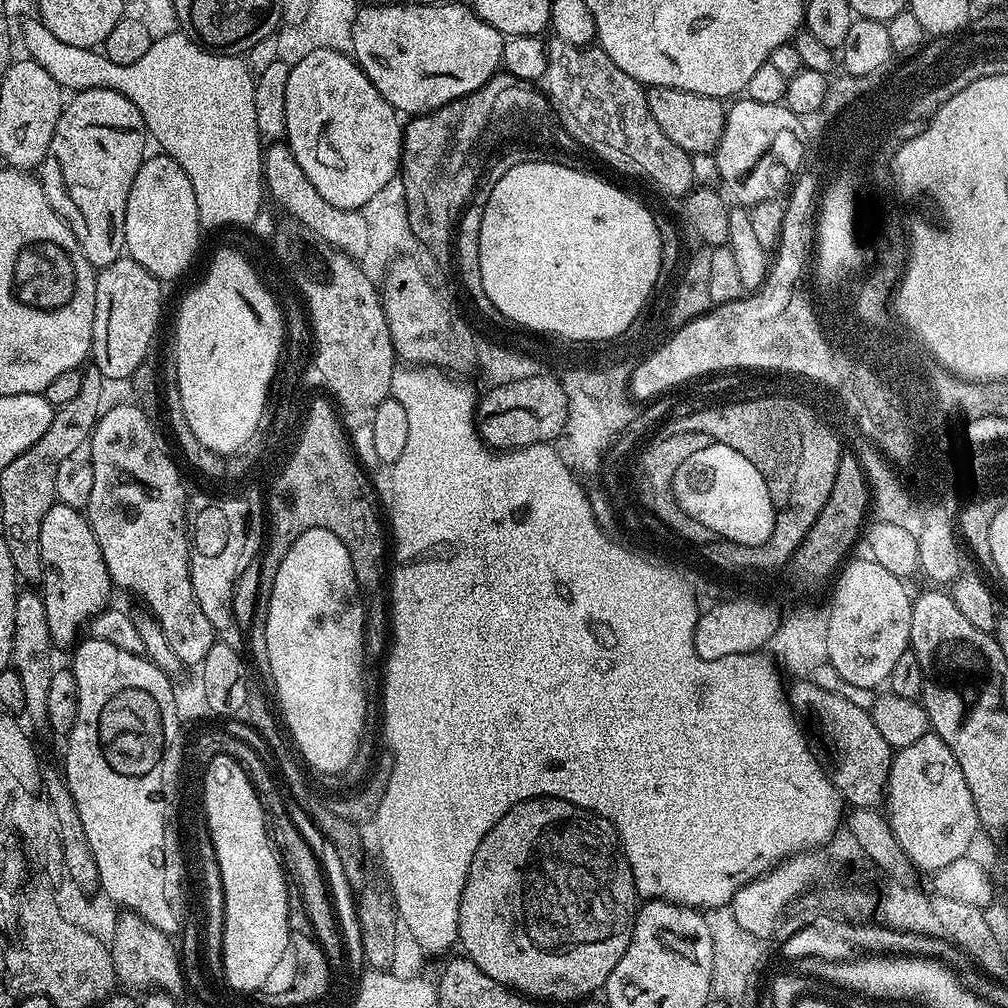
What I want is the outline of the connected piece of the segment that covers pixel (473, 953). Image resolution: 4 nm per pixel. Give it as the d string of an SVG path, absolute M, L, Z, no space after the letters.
M539 796L526 802L518 802L498 821L482 838L478 850L474 850L474 862L470 862L470 870L466 878L466 886L462 890L462 902L460 903L460 938L458 941L463 955L479 966L494 982L505 984L507 988L527 996L537 1002L543 1000L572 1000L583 1001L591 997L591 992L599 993L614 966L626 954L626 946L632 941L632 931L636 925L636 913L638 911L638 897L636 883L632 877L632 871L628 865L628 859L624 857L622 845L619 839L614 838L612 823L588 812L584 808L574 806L565 800L559 800L553 796Z

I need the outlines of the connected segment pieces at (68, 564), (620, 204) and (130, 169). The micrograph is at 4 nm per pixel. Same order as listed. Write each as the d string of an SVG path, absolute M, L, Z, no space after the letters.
M56 502L42 520L38 543L40 560L44 563L42 597L49 638L56 646L75 645L88 621L109 607L108 599L114 591L112 576L102 558L98 538L94 538L94 530L88 525L88 517L79 508Z
M519 162L506 169L505 173L498 177L495 181L497 183L492 188L492 193L488 196L488 201L483 201L482 207L484 213L482 214L482 230L484 233L484 284L486 285L486 300L489 304L499 304L500 309L504 313L510 314L518 322L530 322L536 328L554 328L557 336L566 335L571 338L573 335L585 337L599 337L606 334L611 335L612 332L620 332L620 328L628 325L628 320L632 320L632 316L636 316L636 308L640 308L640 300L644 300L644 292L648 292L651 285L652 276L656 276L656 233L659 232L661 225L656 222L655 218L639 204L632 196L627 196L620 188L615 188L612 184L607 184L604 180L599 180L596 176L591 176L588 172L579 172L576 166L569 166L561 162L543 162L544 164L525 164Z
M91 88L75 93L65 103L54 138L50 138L50 150L46 150L46 158L38 169L38 179L46 190L50 206L68 223L74 238L78 238L78 246L82 246L82 254L86 254L92 267L97 270L121 259L125 251L126 202L130 186L146 159L144 131L144 119L138 106L134 106L134 102L120 92L109 88Z

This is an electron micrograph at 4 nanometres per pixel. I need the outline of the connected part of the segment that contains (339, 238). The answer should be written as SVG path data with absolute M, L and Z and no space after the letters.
M271 143L262 154L264 162L265 187L269 197L277 198L281 208L288 216L305 225L312 233L318 234L328 244L340 249L353 259L361 259L368 248L366 218L361 211L330 205L326 198L318 193L314 184L306 177L298 165L293 152L285 143Z

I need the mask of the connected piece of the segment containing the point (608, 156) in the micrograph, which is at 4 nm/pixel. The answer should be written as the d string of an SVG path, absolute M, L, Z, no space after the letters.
M555 38L547 41L548 61L546 62L546 74L542 81L543 91L546 93L551 109L555 112L555 119L559 121L562 127L579 142L581 149L593 152L596 156L601 156L608 164L613 164L620 172L625 172L628 176L645 176L652 184L657 184L664 192L669 192L672 196L683 198L692 191L694 181L692 178L692 156L686 150L682 150L682 146L678 146L674 142L670 142L670 138L666 138L666 134L662 131L662 126L658 126L658 122L654 122L654 114L650 114L650 106L648 105L648 93L645 85L639 84L634 78L630 78L630 74L626 74L626 70L622 70L622 66L618 66L613 62L604 51L598 46L585 46L579 48L570 42L564 42Z

